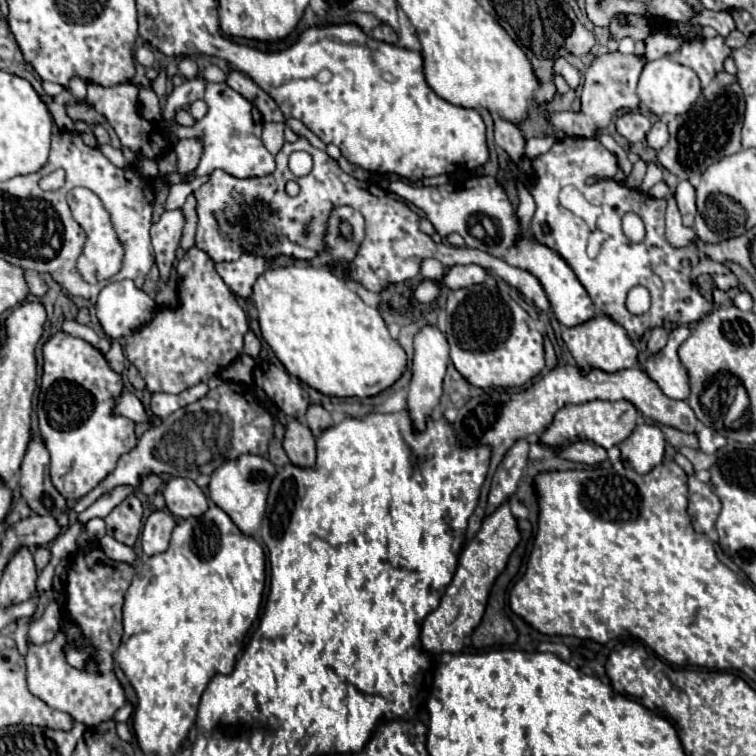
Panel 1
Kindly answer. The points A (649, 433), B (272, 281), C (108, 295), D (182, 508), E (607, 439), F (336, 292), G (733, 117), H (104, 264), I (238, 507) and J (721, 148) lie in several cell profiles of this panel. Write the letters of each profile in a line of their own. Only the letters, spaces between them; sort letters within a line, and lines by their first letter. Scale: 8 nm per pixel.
A
B F
C
D
E
G J
H
I

